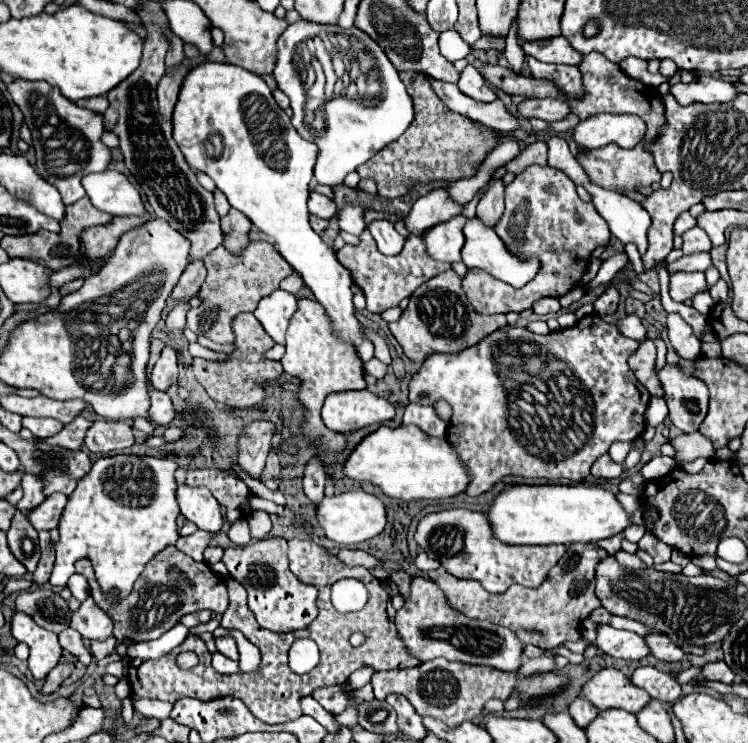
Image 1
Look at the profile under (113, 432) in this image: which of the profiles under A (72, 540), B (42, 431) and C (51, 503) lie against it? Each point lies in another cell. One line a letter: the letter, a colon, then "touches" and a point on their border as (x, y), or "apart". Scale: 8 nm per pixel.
A: touches (105, 455)
B: apart
C: apart

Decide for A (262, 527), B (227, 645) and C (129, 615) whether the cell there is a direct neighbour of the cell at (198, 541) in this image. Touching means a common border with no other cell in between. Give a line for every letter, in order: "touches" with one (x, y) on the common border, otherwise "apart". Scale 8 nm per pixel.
A: apart
B: apart
C: touches (191, 557)

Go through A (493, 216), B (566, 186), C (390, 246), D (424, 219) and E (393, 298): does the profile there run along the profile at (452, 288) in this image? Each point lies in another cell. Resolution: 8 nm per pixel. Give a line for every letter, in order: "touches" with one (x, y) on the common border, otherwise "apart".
A: apart
B: touches (473, 305)
C: apart
D: apart
E: touches (428, 280)

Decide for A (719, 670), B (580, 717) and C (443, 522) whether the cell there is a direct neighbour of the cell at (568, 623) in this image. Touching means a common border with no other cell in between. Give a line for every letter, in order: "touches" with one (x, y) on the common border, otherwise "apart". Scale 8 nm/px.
A: apart
B: apart
C: touches (510, 586)

